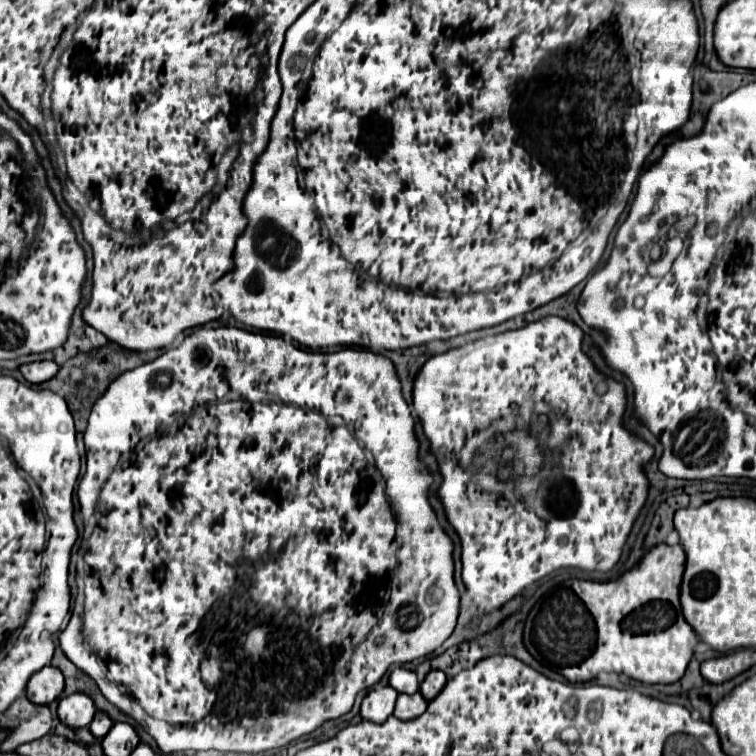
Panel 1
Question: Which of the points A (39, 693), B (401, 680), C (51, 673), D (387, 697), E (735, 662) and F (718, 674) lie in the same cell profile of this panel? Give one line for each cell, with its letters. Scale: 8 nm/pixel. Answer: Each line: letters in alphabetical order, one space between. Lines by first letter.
A C
B
D
E F

